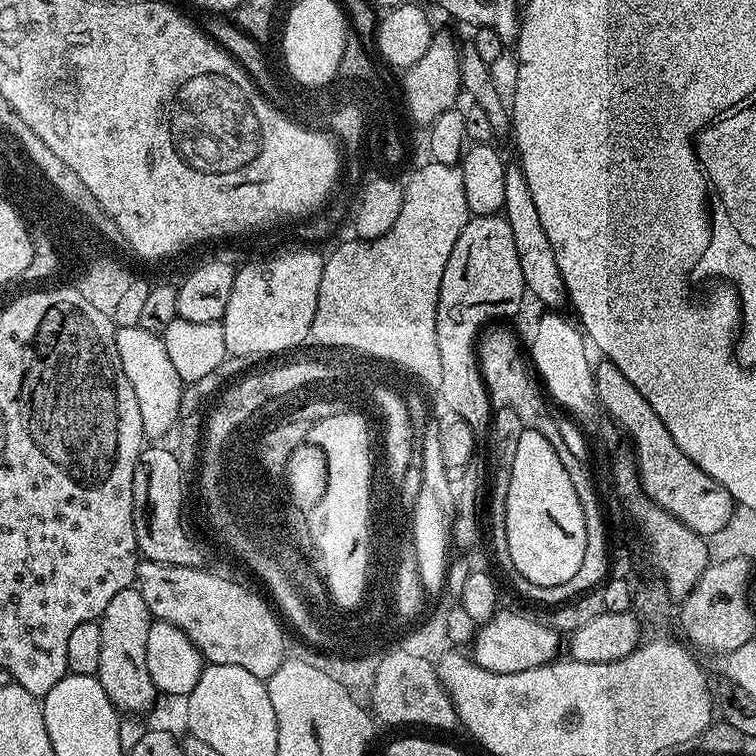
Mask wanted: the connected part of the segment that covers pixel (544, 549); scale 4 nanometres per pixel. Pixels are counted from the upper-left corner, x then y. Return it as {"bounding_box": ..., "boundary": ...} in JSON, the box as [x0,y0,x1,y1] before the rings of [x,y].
{"bounding_box":[504,432,586,586],"boundary":[[[538,432],[529,433],[520,440],[520,451],[516,452],[516,488],[513,497],[504,507],[506,539],[509,547],[511,571],[536,586],[559,586],[566,583],[582,565],[586,552],[586,525],[582,505],[574,494],[570,478],[564,476],[564,468],[554,446]]]}

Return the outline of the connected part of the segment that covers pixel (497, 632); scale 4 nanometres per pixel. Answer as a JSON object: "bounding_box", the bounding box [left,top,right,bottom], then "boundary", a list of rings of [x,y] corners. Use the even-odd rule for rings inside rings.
{"bounding_box":[470,610,561,674],"boundary":[[[503,610],[495,611],[488,621],[477,627],[470,645],[471,659],[476,661],[479,668],[485,668],[494,674],[518,674],[518,670],[534,670],[534,666],[551,664],[561,652],[561,633],[555,632],[543,619],[535,620],[520,612]]]}

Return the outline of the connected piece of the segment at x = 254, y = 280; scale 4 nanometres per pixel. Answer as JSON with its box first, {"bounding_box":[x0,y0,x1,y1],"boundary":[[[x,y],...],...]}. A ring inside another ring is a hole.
{"bounding_box":[222,247,325,357],"boundary":[[[300,247],[297,252],[280,252],[269,260],[252,260],[236,268],[222,321],[228,355],[275,357],[282,350],[303,345],[314,322],[325,257],[311,252],[311,247]]]}

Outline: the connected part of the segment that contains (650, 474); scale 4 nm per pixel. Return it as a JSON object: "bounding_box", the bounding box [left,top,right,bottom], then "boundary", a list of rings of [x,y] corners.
{"bounding_box":[592,359,734,537],"boundary":[[[601,359],[595,365],[592,377],[594,378],[594,390],[598,394],[598,402],[606,413],[611,423],[622,429],[623,435],[630,441],[631,447],[636,453],[636,469],[640,472],[640,484],[644,492],[662,510],[674,514],[674,518],[681,520],[690,530],[694,530],[702,537],[713,536],[730,522],[730,514],[734,507],[734,501],[726,490],[706,470],[702,470],[670,438],[670,430],[666,430],[666,422],[654,414],[650,402],[638,394],[634,382],[614,366],[614,362]]]}

